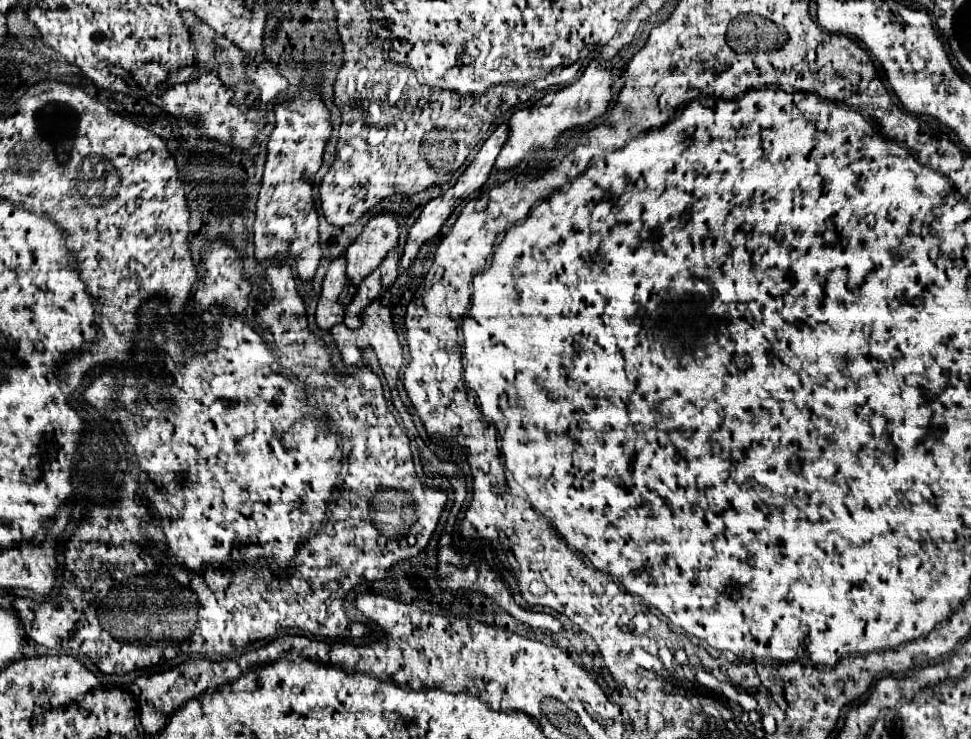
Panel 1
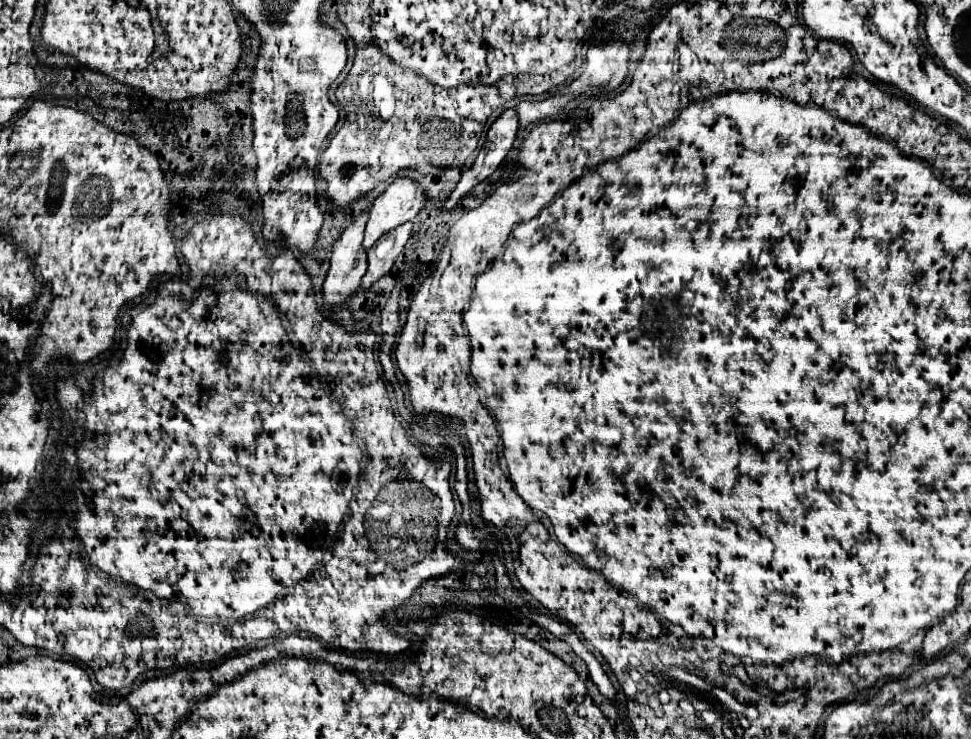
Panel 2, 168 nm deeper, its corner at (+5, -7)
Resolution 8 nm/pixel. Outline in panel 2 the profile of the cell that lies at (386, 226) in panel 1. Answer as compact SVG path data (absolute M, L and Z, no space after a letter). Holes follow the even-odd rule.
M396 179L388 189L374 201L370 217L364 229L362 249L368 251L384 233L394 227L412 221L426 205L426 195L410 179Z

